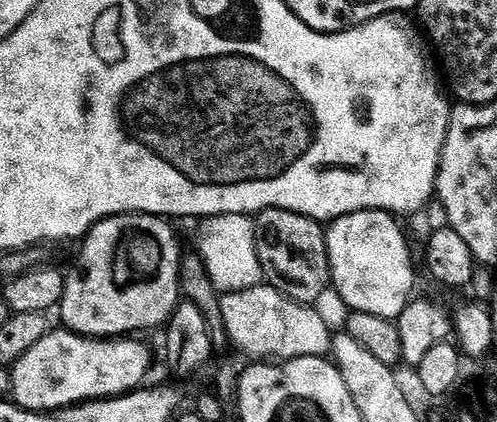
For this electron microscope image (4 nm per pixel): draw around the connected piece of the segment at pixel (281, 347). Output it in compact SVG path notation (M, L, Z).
M268 283L226 292L220 299L223 327L232 345L255 360L289 361L295 358L328 357L332 353L332 329L316 307L291 301Z

